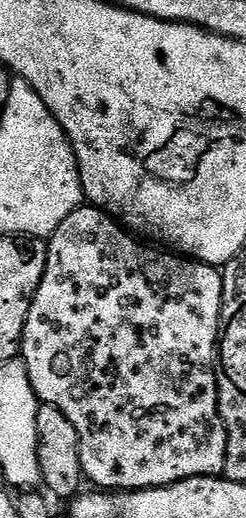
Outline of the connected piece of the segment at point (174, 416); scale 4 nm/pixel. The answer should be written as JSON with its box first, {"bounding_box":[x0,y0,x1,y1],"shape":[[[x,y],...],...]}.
{"bounding_box":[21,206,227,490],"shape":[[[80,206],[49,237],[47,269],[25,322],[21,359],[28,368],[32,388],[42,403],[57,406],[57,410],[61,410],[65,418],[73,422],[77,438],[81,442],[84,477],[90,483],[92,480],[95,483],[92,485],[99,490],[168,488],[170,484],[189,478],[222,477],[227,461],[227,431],[219,413],[217,375],[217,349],[223,318],[223,273],[216,265],[202,264],[200,260],[192,260],[162,247],[150,248],[147,244],[150,243],[136,238],[116,217],[104,212],[102,208]]]}

